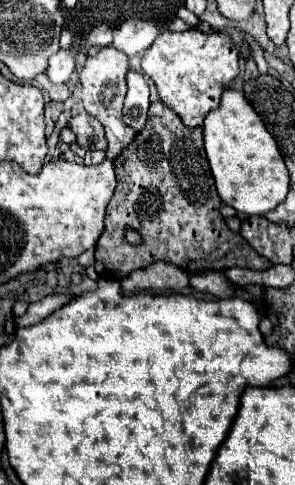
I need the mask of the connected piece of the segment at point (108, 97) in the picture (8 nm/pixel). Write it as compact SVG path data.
M114 47L102 49L98 53L98 57L94 57L94 59L88 57L86 63L84 63L84 69L80 73L82 105L106 129L106 141L108 141L106 159L114 159L116 155L120 155L120 151L136 135L136 131L132 131L132 127L126 125L124 119L122 119L122 103L124 103L124 95L126 95L126 73L128 73L128 57Z

